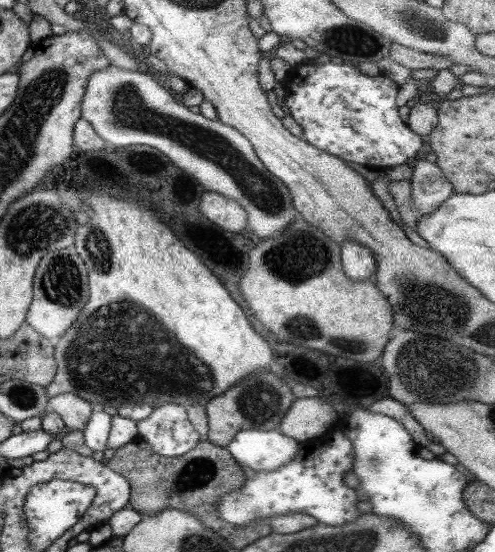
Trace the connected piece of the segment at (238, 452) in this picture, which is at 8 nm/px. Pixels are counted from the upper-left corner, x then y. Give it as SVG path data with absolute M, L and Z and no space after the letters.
M244 429L234 435L225 450L240 467L244 465L253 471L274 471L293 458L298 446L298 442L281 435L277 429Z

